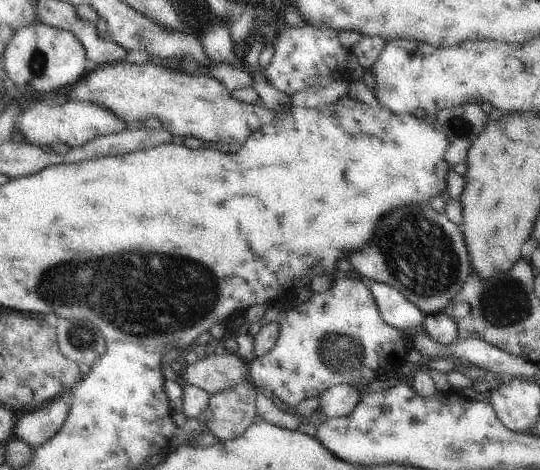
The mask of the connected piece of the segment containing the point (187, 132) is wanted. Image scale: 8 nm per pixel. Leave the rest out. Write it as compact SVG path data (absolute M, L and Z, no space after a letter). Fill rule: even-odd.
M111 63L91 67L76 86L63 91L68 100L90 100L100 108L110 110L120 120L134 126L137 122L158 118L166 132L175 136L196 136L204 142L242 142L260 126L275 116L273 110L262 103L245 103L236 100L214 77L204 74L185 74L162 64Z

